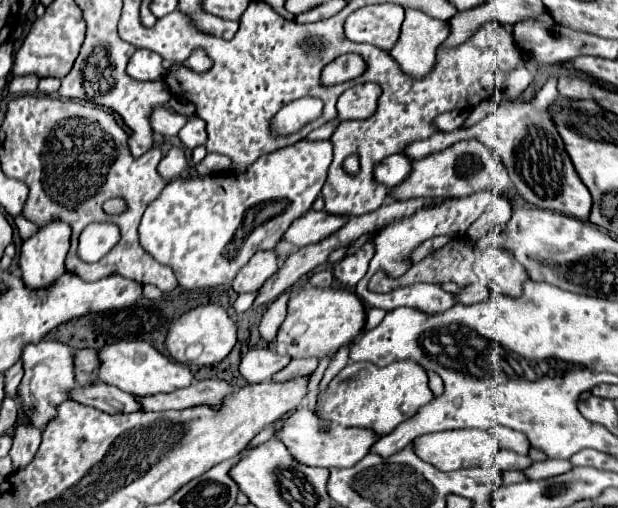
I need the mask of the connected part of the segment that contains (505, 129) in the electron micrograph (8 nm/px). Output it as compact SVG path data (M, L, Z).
M549 78L547 84L529 100L509 100L501 96L493 96L493 112L483 118L479 124L471 126L469 130L453 130L453 132L437 132L435 136L427 140L419 140L415 144L407 144L403 150L405 156L411 156L411 160L425 158L433 152L445 150L447 146L467 140L467 138L479 138L485 140L505 162L507 172L515 188L519 190L521 198L547 210L555 210L579 220L587 220L591 212L591 194L585 188L585 184L579 180L571 158L567 156L565 144L555 128L555 122L551 118L551 104L559 98L557 92L557 80Z

